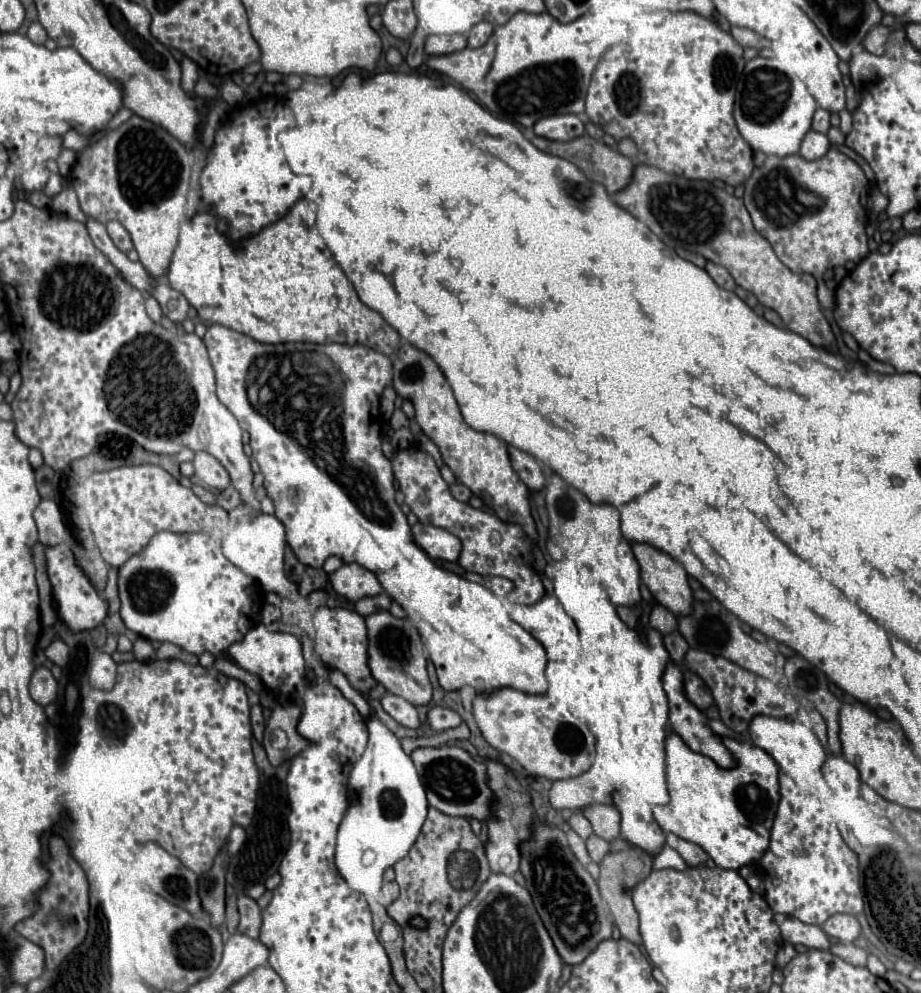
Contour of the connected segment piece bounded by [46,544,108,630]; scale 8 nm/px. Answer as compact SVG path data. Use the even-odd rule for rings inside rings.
M58 544L54 548L46 548L48 558L48 576L52 582L52 596L58 602L58 614L60 618L72 628L72 630L90 630L102 624L102 620L108 614L108 604L96 594L94 586L88 582L86 574L76 566L74 556L66 544Z

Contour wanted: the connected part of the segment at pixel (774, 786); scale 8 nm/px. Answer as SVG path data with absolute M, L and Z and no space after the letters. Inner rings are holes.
M670 732L665 741L666 786L670 792L670 802L666 806L654 806L652 812L664 834L672 832L688 842L696 842L698 846L704 846L704 850L720 868L738 870L740 866L746 866L752 860L754 862L760 860L760 856L768 848L768 834L780 802L780 782L778 782L780 768L766 750L754 746L748 740L738 742L734 738L722 736L722 742L732 754L732 758L736 760L734 768L726 768L726 770L720 768L712 758L690 750L678 734Z

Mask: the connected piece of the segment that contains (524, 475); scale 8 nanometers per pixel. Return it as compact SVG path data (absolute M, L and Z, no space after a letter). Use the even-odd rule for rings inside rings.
M508 446L510 458L512 458L512 466L516 470L516 474L520 476L520 480L528 486L530 492L538 492L544 486L544 474L540 470L540 464L526 452Z

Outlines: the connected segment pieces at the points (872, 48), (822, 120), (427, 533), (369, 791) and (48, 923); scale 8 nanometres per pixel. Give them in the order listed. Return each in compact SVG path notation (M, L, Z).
M878 24L874 30L868 32L866 40L864 40L864 48L872 54L882 54L884 52L884 42L886 42L886 36L892 32L892 28L888 26L882 26Z
M818 108L814 114L814 120L812 120L812 130L826 134L828 128L830 128L830 114L828 114L828 110Z
M418 522L416 526L412 526L412 532L414 532L414 538L416 538L418 546L422 550L426 550L428 556L432 556L434 560L448 560L448 562L458 560L462 544L448 530Z
M338 670L330 672L330 682L358 708L364 718L368 718L370 732L368 746L348 776L350 804L338 828L334 854L336 868L352 890L364 896L376 896L382 888L384 870L394 866L414 846L428 814L428 800L412 758L402 750L400 740L376 716L370 716L366 698L356 692Z
M62 838L50 840L52 860L46 864L50 870L48 886L38 894L40 908L32 918L16 924L16 932L34 944L42 946L46 952L46 968L54 970L84 938L88 930L88 882L84 870L70 856L70 850Z

